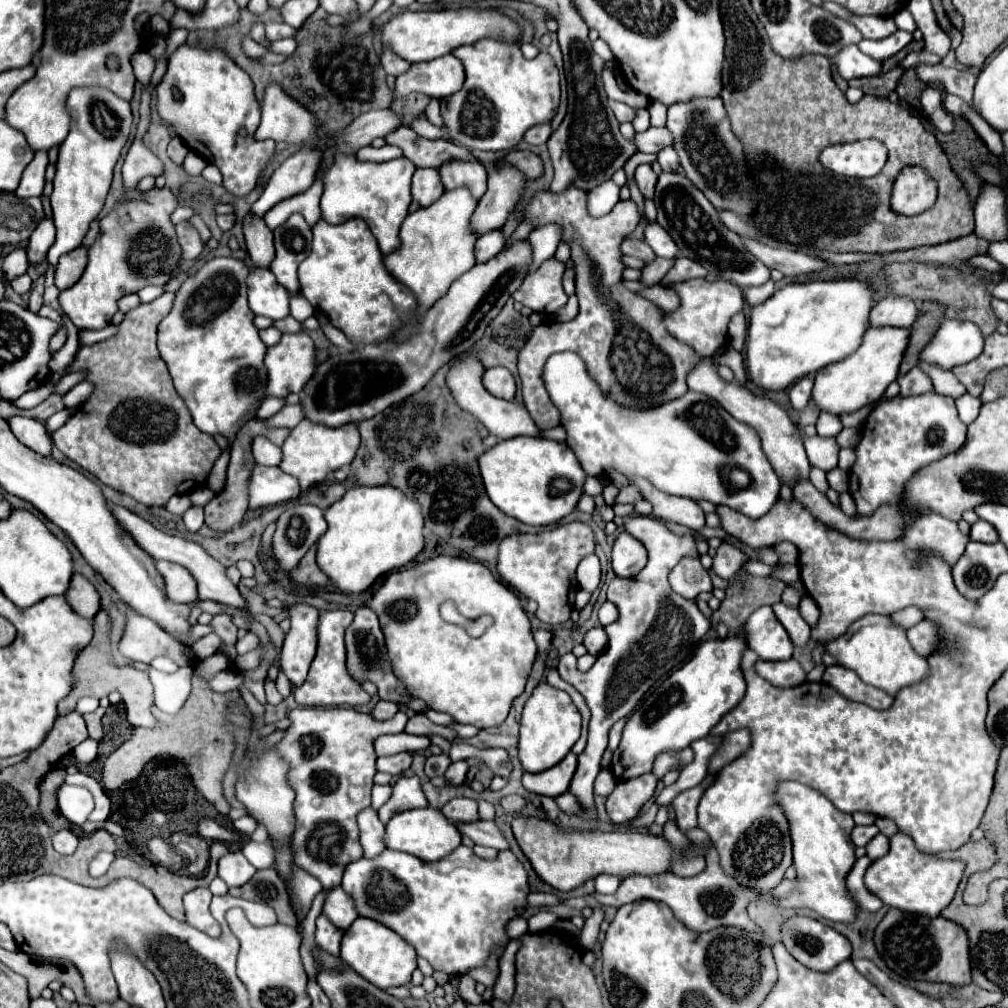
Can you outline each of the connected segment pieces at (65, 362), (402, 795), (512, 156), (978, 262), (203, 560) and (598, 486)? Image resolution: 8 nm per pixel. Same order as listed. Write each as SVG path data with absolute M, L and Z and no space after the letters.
M62 316L64 324L68 331L68 337L64 347L57 353L53 354L51 360L48 363L49 370L53 372L59 372L67 367L74 359L74 356L79 346L78 328L66 317Z
M400 777L394 785L394 793L390 801L384 807L380 807L378 815L380 815L380 821L386 823L390 821L392 815L408 809L418 809L418 807L428 807L428 799L420 787L418 777Z
M512 151L504 157L504 161L516 165L528 179L538 179L544 173L542 159L532 151Z
M976 255L970 259L970 263L974 267L980 267L980 269L986 269L986 271L1002 271L1002 265L998 261L994 261L992 257L988 255Z
M112 505L112 513L114 517L120 521L120 525L138 541L138 545L148 551L154 559L166 559L166 561L172 561L172 563L178 563L182 567L186 567L196 579L198 579L198 595L202 601L206 599L212 599L212 601L218 601L218 603L226 603L226 605L232 605L232 607L244 607L248 605L246 599L242 597L238 585L234 585L228 575L226 575L226 567L220 565L220 561L216 561L214 557L210 557L210 553L206 553L198 543L194 541L188 541L184 537L178 537L178 535L168 535L160 529L156 529L150 521L134 515L132 511L120 507L120 505Z
M587 476L586 481L584 483L585 494L588 494L592 497L596 497L602 494L603 489L604 486L598 478Z

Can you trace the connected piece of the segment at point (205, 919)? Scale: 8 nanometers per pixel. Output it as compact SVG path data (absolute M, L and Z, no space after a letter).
M198 887L186 893L184 897L184 909L186 909L186 923L208 933L210 937L220 935L220 925L218 921L210 915L210 899L212 893L208 887Z

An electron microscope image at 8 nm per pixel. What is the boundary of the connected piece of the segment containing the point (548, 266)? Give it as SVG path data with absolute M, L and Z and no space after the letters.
M556 257L546 259L538 271L528 273L520 289L512 295L514 301L520 301L536 313L556 313L568 301L568 295L562 289L562 273L562 261Z

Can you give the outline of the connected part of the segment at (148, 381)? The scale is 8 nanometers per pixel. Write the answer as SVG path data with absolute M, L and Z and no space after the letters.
M164 293L152 303L142 303L140 307L126 313L126 319L120 323L116 337L102 343L84 345L68 371L88 371L90 381L96 383L92 397L80 407L84 413L72 415L58 431L52 433L56 447L74 463L96 475L104 485L114 487L120 493L134 497L146 507L162 507L172 495L186 495L186 491L198 489L206 483L206 477L220 457L220 447L212 435L202 433L190 415L190 409L176 393L172 377L166 369L166 363L160 359L156 349L156 327L170 313L174 303L174 293Z

